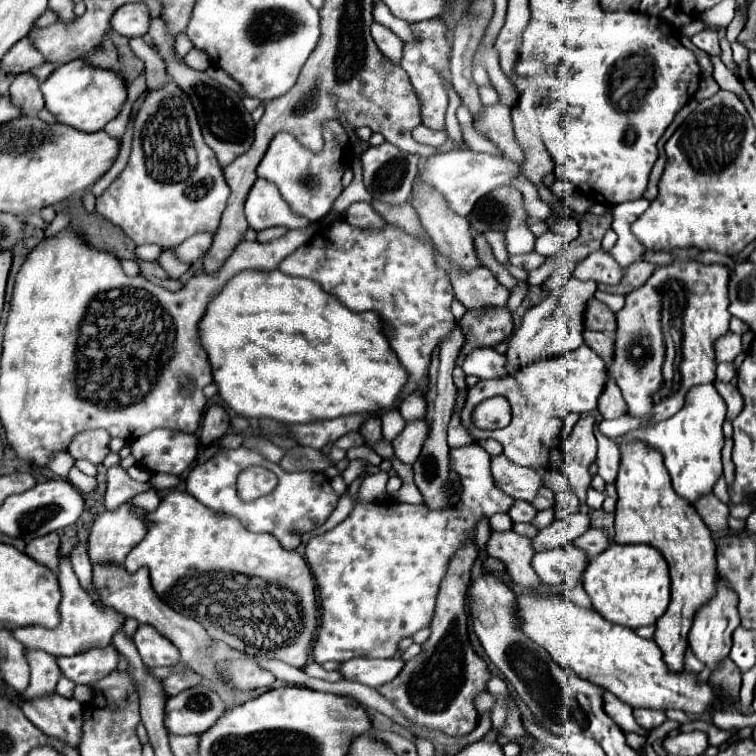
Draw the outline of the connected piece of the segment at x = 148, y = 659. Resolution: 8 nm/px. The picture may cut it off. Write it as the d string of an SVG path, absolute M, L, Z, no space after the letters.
M140 624L136 634L132 636L142 660L146 666L174 666L180 662L180 650L164 638L160 632L154 630L154 626Z

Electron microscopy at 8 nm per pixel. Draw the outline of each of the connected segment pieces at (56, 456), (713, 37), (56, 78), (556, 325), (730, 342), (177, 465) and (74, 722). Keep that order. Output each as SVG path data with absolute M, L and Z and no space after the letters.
M58 450L58 452L52 454L52 458L50 458L50 462L48 462L48 468L50 468L54 474L66 478L66 476L68 476L68 470L72 468L72 464L74 464L74 458L68 454L68 450Z
M704 28L698 34L692 36L692 44L708 54L720 54L720 46L718 46L718 32L712 28Z
M72 60L58 64L56 70L40 84L40 90L46 100L46 110L56 118L56 122L72 126L82 132L98 132L112 118L118 116L126 100L126 84L112 70L98 70L84 60Z
M570 278L560 290L546 296L544 302L530 308L524 314L520 330L508 340L508 350L506 350L508 374L514 374L522 364L528 364L532 360L568 354L578 346L582 346L584 344L584 312L594 292L596 292L596 282Z
M726 334L716 342L716 362L734 360L738 354L742 354L742 338L738 334Z
M156 428L132 442L132 454L152 474L168 472L180 476L196 462L198 444L196 434Z
M58 694L34 698L20 706L26 718L44 734L78 748L84 726L84 706L78 700L68 700Z

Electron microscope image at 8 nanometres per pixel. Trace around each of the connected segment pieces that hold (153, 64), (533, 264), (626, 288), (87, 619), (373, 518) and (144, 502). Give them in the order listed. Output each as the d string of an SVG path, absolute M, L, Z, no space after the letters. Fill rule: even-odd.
M130 38L130 48L146 64L146 86L150 92L170 82L164 58L156 50L152 50L142 38Z
M530 252L530 254L520 254L520 256L510 256L510 264L518 266L518 268L524 268L524 270L534 270L538 266L542 266L546 262L544 256L536 254L536 252Z
M636 262L632 264L630 268L626 268L626 276L624 280L618 284L618 286L608 286L608 284L598 284L598 290L600 292L608 292L608 294L630 294L632 290L644 286L644 282L652 276L652 272L656 270L658 266L652 264L652 262Z
M66 558L60 560L58 568L58 580L60 588L66 594L60 602L60 624L54 630L48 630L44 626L26 626L14 630L14 638L20 640L26 648L32 650L44 650L52 656L74 656L84 650L96 648L96 646L108 646L112 642L112 634L124 624L124 614L118 614L114 608L100 608L92 602L92 598L82 590L78 584L78 578ZM80 650L80 652L78 652Z
M478 444L450 448L450 470L460 478L460 498L444 510L428 510L428 506L400 504L394 500L362 504L354 502L350 516L332 530L318 534L306 544L306 562L310 564L320 590L322 624L314 640L312 656L318 664L326 660L346 662L362 654L366 658L390 658L402 638L414 636L426 628L434 614L434 602L448 570L448 562L464 542L476 538L476 524L482 518L492 518L496 512L508 512L514 498L502 492L490 472L490 454Z
M149 490L136 495L129 502L146 512L153 512L159 506L160 498L156 490Z

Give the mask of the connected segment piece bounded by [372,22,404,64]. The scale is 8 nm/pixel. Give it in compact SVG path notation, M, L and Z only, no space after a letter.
M374 22L372 24L372 38L376 42L376 46L380 48L380 52L392 62L392 64L398 64L400 58L402 58L402 46L404 42L386 26Z

